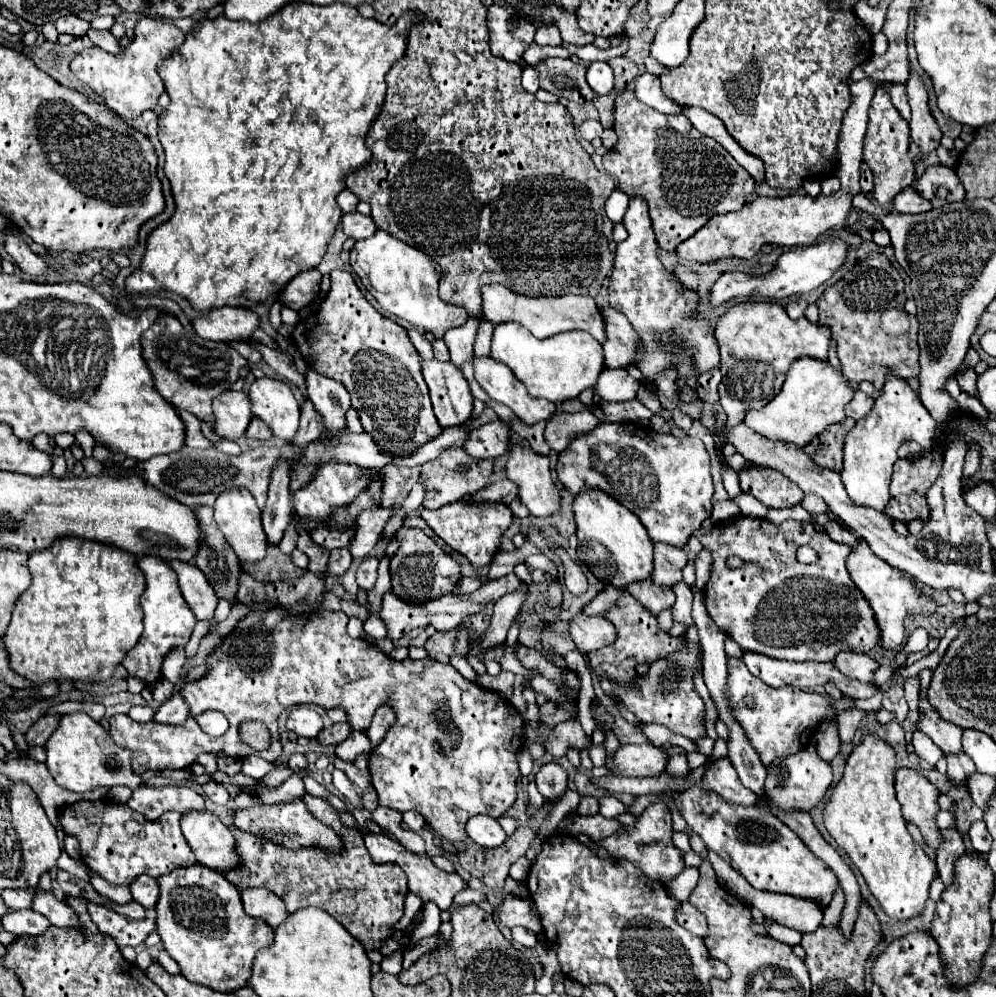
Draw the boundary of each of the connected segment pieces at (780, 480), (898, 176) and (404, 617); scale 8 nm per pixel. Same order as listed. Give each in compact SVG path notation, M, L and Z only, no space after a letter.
M752 467L740 473L740 487L766 507L792 507L804 497L802 489L770 467Z
M884 87L876 89L868 117L870 117L870 123L864 137L864 161L868 163L874 175L874 199L880 205L886 205L904 187L910 187L914 183L914 161L912 157L908 157L910 129L908 129L908 123L900 117L896 107L892 105L890 95Z
M508 573L500 579L492 579L490 583L486 583L484 587L480 587L478 591L474 591L472 595L444 595L444 597L438 597L438 599L432 599L432 601L426 601L426 603L408 603L404 599L400 599L394 591L388 591L382 595L382 605L380 605L380 611L378 615L382 617L382 621L386 623L388 627L388 639L390 641L396 641L396 639L402 639L404 635L408 635L412 629L416 627L426 627L426 625L432 625L436 627L438 631L446 631L446 629L452 629L456 627L458 623L462 623L462 619L466 615L472 615L472 613L478 613L480 609L484 609L484 605L488 601L496 603L502 595L510 593L510 591L516 591L520 587L520 579L514 575L514 573Z

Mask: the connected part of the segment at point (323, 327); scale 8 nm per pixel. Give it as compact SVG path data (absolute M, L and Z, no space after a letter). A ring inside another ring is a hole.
M332 271L332 287L320 307L320 311L312 313L310 317L298 321L296 329L292 331L292 339L302 353L302 357L326 377L338 379L352 397L352 407L358 411L362 427L366 433L372 435L374 443L382 447L382 451L392 453L394 457L406 457L414 453L420 445L428 443L430 439L442 433L438 419L432 411L432 403L428 397L428 387L420 373L420 355L416 353L414 345L410 343L406 329L394 323L392 319L380 315L368 299L360 293L358 285L354 283L352 273L348 271Z

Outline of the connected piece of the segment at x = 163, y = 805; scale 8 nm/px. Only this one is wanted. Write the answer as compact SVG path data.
M140 785L126 803L130 809L142 813L146 819L158 819L166 811L190 811L204 809L204 799L198 791L182 785L164 785L150 787Z

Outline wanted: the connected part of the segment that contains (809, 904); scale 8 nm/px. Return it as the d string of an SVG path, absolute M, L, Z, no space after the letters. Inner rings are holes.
M706 851L708 853L708 859L716 871L716 877L718 881L728 889L732 891L738 899L742 899L746 905L752 905L752 907L758 907L764 915L768 915L770 919L774 917L780 925L786 925L790 929L796 929L800 933L810 933L814 931L820 923L822 923L822 917L824 917L824 909L822 909L822 903L820 899L804 899L804 897L792 897L792 895L782 895L782 893L770 893L770 891L758 891L754 889L742 875L738 875L724 859L720 859L714 851Z

